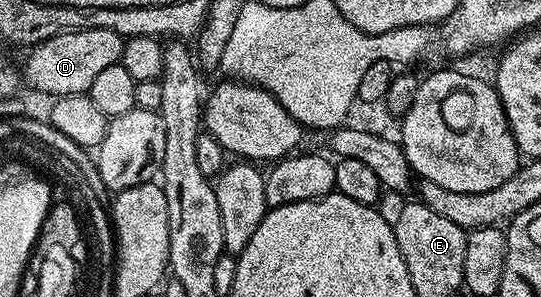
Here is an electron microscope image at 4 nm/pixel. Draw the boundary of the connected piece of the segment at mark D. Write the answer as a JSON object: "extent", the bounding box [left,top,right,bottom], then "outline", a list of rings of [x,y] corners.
{"extent":[24,29,124,97],"outline":[[[93,29],[92,31],[72,31],[56,35],[44,43],[33,46],[26,57],[24,81],[31,89],[50,93],[53,97],[67,97],[69,93],[89,94],[96,75],[104,67],[112,67],[122,60],[124,38],[116,31]]]}

